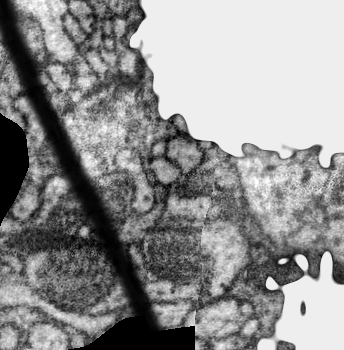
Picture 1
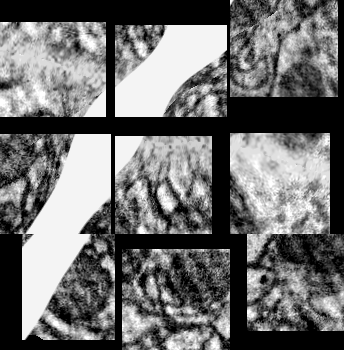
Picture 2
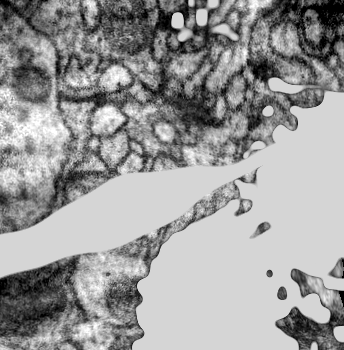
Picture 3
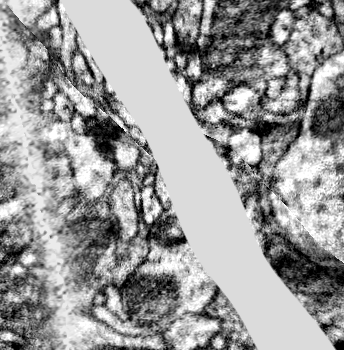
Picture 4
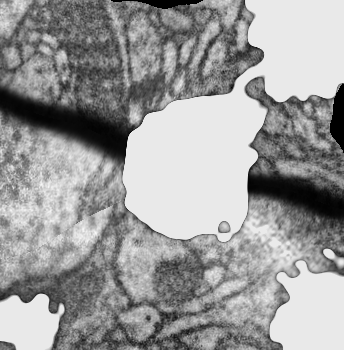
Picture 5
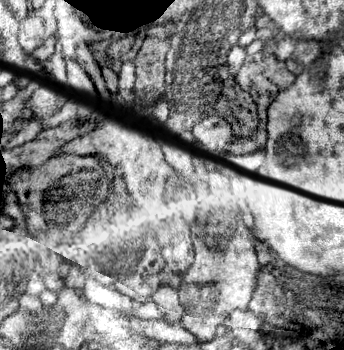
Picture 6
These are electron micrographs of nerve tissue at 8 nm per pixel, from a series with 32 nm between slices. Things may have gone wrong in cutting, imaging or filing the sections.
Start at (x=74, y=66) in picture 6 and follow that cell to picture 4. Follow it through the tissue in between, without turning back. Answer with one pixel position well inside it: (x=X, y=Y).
(x=79, y=67)

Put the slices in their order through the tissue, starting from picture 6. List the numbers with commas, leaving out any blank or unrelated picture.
6, 5, 4, 3, 2, 1

